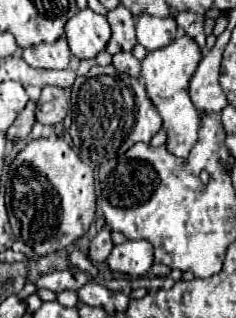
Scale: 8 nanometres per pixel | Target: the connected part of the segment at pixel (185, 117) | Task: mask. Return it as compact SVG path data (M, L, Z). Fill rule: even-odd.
M177 36L169 46L153 50L147 54L147 58L141 62L143 70L141 76L145 80L147 96L153 102L155 110L163 118L163 132L167 134L165 148L177 156L177 158L187 158L191 148L199 140L199 128L201 128L201 114L195 108L195 104L189 100L189 80L195 74L199 62L201 62L201 50L191 42L191 38Z

